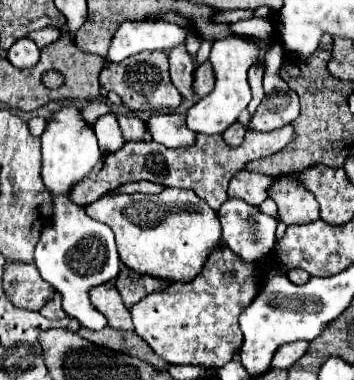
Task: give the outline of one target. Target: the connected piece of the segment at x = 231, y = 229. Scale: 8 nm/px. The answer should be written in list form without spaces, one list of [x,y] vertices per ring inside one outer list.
[[[228,198],[224,206],[218,212],[220,224],[222,224],[222,242],[236,252],[246,262],[266,262],[272,254],[274,242],[276,242],[276,224],[278,218],[262,214],[256,206],[248,206],[246,202],[240,202],[238,198]]]

